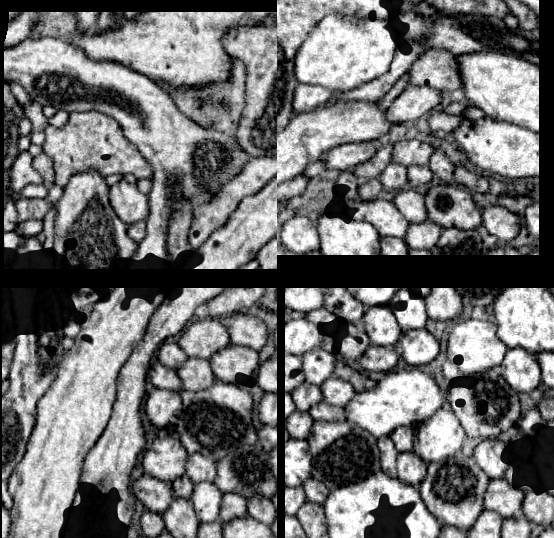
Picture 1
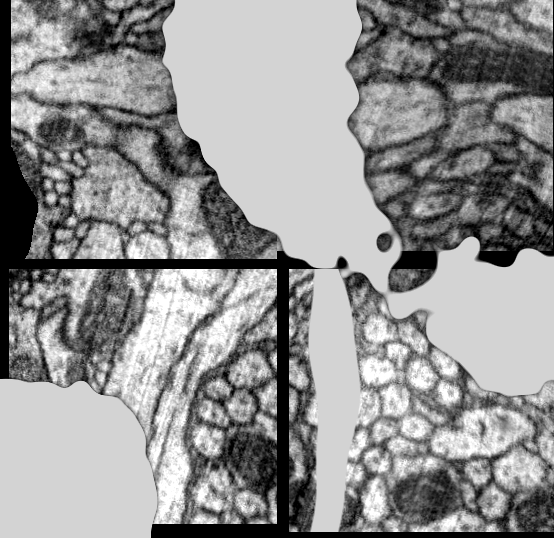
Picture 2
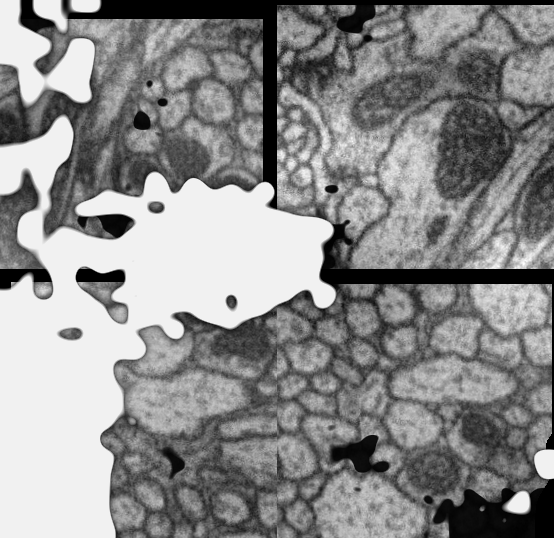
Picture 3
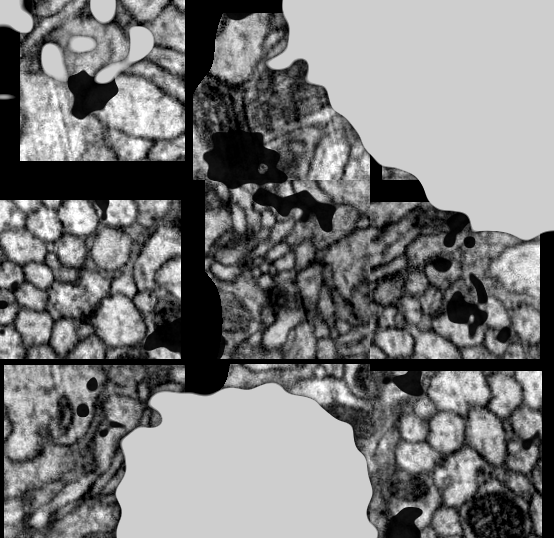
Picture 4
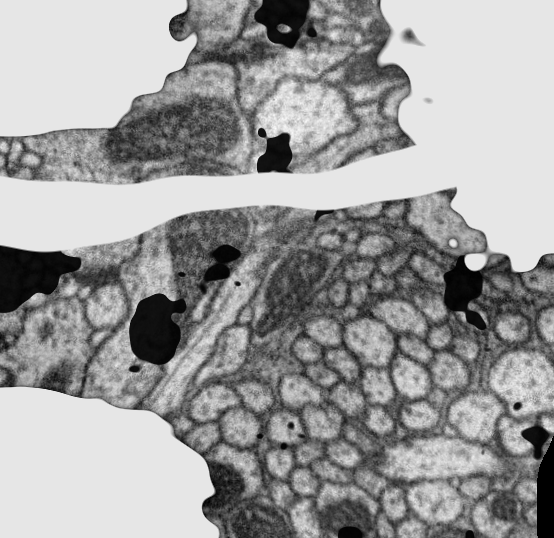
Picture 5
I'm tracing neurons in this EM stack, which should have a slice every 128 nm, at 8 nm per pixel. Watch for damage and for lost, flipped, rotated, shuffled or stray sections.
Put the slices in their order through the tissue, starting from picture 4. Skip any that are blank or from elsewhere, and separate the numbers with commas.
4, 3, 5, 2, 1

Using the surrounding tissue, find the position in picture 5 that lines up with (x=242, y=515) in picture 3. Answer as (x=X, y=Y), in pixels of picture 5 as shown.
(x=533, y=341)

